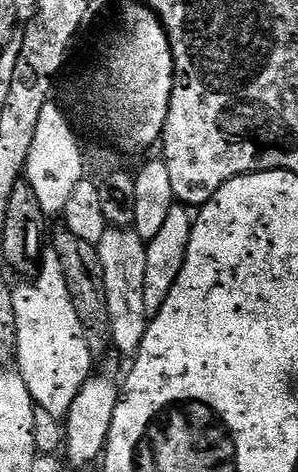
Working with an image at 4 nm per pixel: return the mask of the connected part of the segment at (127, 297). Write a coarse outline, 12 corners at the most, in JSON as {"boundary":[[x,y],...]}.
{"boundary":[[109,227],[106,273],[112,347],[135,356],[150,322],[146,242]]}

